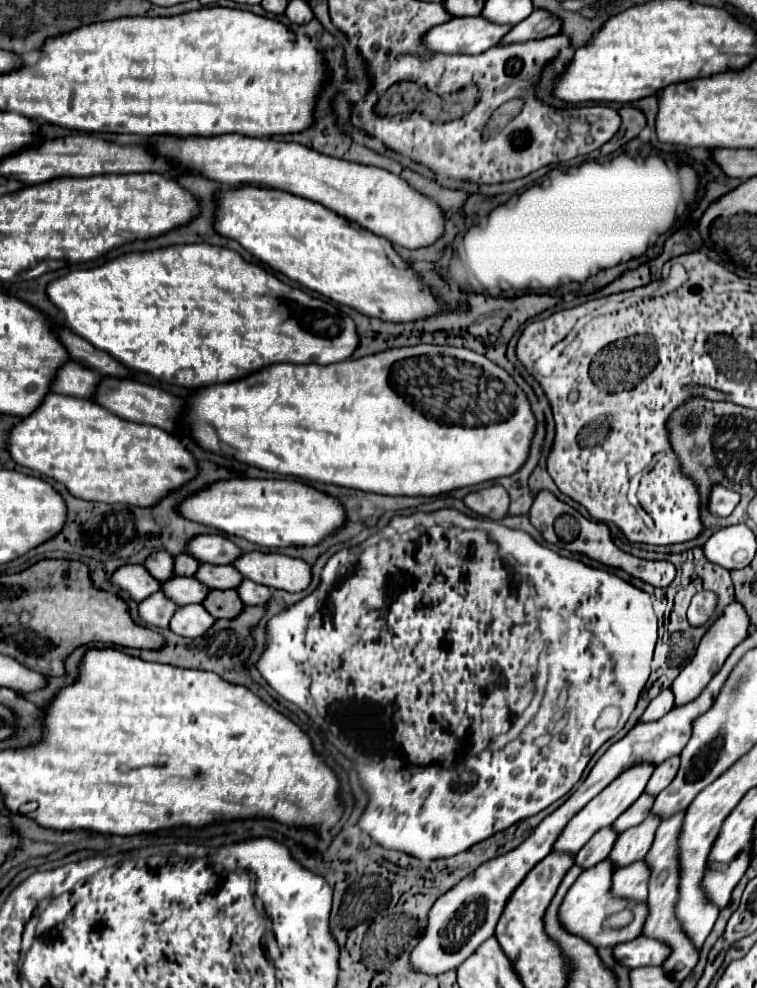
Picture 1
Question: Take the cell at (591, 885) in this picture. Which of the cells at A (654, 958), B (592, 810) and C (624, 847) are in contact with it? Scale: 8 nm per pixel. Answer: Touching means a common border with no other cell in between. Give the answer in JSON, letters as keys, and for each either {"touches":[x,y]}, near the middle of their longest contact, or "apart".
{"A":{"touches":[627,941]},"B":"apart","C":{"touches":[611,863]}}

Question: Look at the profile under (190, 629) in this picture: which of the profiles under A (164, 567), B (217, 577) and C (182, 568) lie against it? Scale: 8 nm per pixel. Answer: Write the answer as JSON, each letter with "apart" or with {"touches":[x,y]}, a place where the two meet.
{"A":"apart","B":"apart","C":"apart"}

